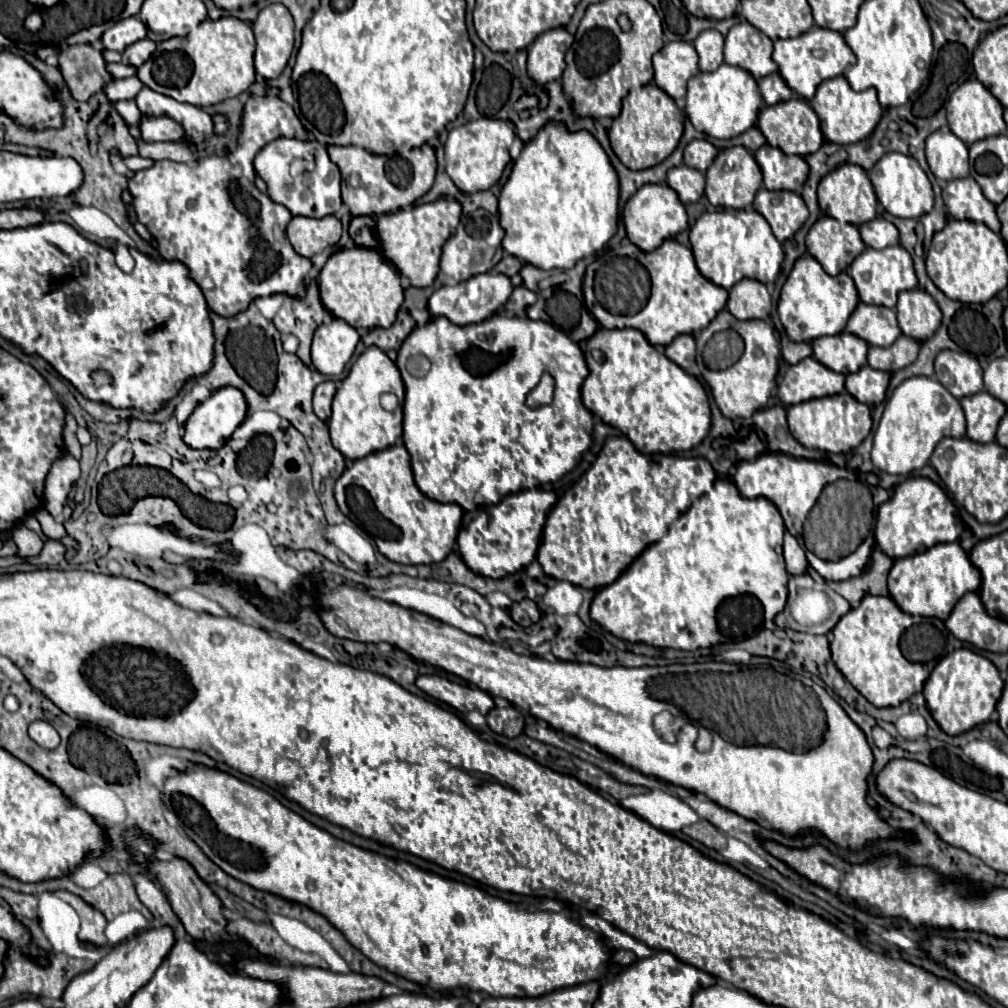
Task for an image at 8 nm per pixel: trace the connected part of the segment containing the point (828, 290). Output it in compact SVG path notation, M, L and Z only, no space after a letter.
M805 254L795 260L791 274L787 276L781 288L777 310L787 336L791 340L809 342L819 336L831 336L843 332L857 304L859 304L859 294L847 272L841 272L839 276L829 276L811 254Z

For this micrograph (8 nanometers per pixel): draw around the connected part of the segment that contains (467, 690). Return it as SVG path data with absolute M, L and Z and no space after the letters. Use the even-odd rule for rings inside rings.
M419 676L417 686L431 698L453 706L461 714L471 710L479 710L481 714L487 714L489 710L495 708L491 694L487 694L485 690L479 690L475 686L463 686L443 676Z

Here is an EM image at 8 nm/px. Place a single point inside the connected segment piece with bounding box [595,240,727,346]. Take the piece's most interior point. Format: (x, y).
(683, 301)

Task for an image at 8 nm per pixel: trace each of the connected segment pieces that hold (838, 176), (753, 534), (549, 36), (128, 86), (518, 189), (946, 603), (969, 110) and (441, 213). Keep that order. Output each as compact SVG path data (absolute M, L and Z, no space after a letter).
M841 164L833 172L823 176L819 190L817 190L817 196L819 196L821 210L827 216L831 216L843 224L859 226L863 222L873 220L877 214L877 196L875 196L873 184L871 184L867 172L857 164Z
M717 480L693 512L685 512L659 542L649 544L613 584L597 590L591 604L591 618L617 638L659 648L697 650L751 638L787 602L789 574L781 550L783 534L783 518L771 500L743 498L731 480Z
M551 28L543 32L531 46L527 58L527 72L537 84L547 84L561 78L565 70L565 52L573 44L573 36L565 28Z
M133 76L133 78L125 78L125 80L113 80L105 86L105 96L109 98L111 104L119 102L119 100L131 100L137 96L137 92L143 88L143 82Z
M549 120L541 126L535 138L525 142L519 158L513 162L509 180L501 188L499 224L505 230L503 248L509 254L503 254L493 270L507 276L515 276L523 266L521 262L541 270L567 270L573 268L577 260L601 250L609 238L615 236L619 224L619 176L593 134L587 130L571 132L563 120Z
M959 542L951 544L935 544L933 548L897 558L889 572L889 594L899 604L899 608L913 616L935 616L939 620L947 620L957 600L971 590L979 590L981 574L973 568L969 556L959 546Z
M970 78L963 82L949 97L946 105L947 122L955 136L959 136L965 144L973 144L977 140L983 140L987 136L997 136L1005 132L1003 122L1003 106L1001 102L979 82L976 78Z
M439 198L429 204L403 208L393 214L383 214L377 218L381 250L397 266L397 270L411 280L413 286L429 286L439 272L441 246L453 234L453 228L459 224L459 218L461 204L455 198Z

